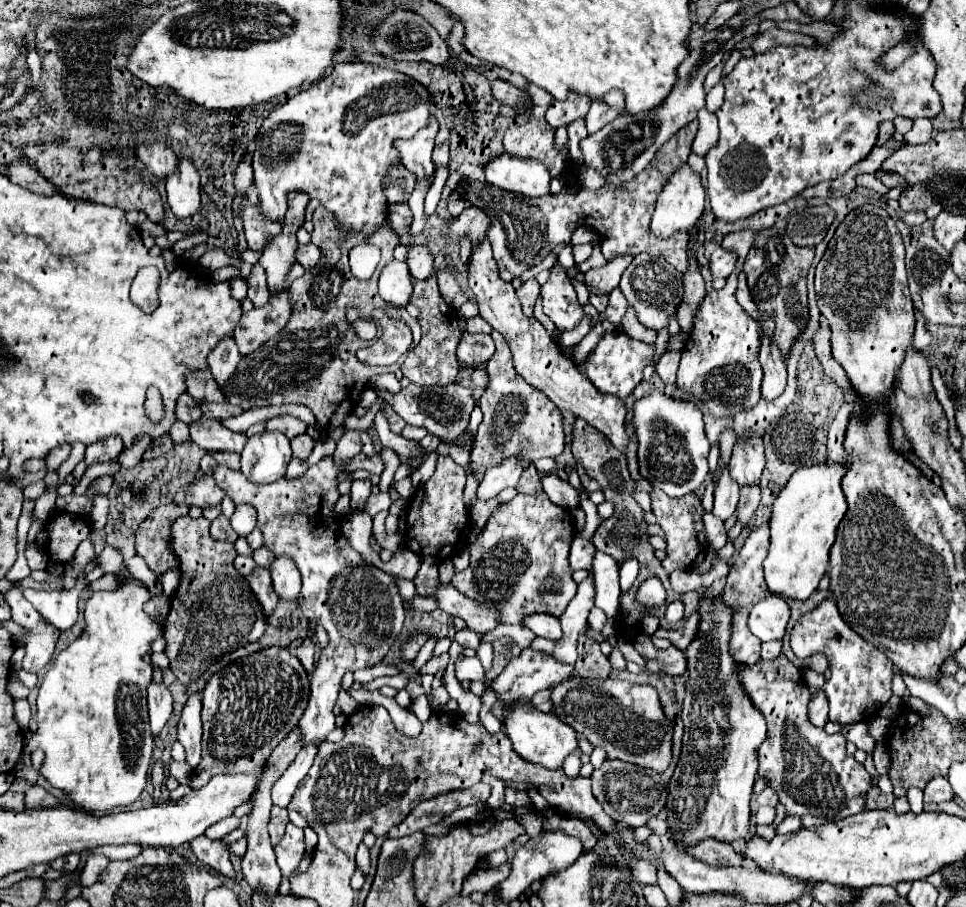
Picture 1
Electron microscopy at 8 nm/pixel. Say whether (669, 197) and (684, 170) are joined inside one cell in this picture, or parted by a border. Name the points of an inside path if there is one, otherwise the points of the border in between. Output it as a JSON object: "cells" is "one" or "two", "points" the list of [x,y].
{"cells":"one","points":[[681,184]]}

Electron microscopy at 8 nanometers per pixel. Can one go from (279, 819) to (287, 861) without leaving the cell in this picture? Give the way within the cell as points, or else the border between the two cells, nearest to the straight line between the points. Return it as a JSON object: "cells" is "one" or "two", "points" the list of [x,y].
{"cells":"two","points":[[274,846],[277,843],[279,843],[279,841],[283,838],[287,825],[290,822]]}

